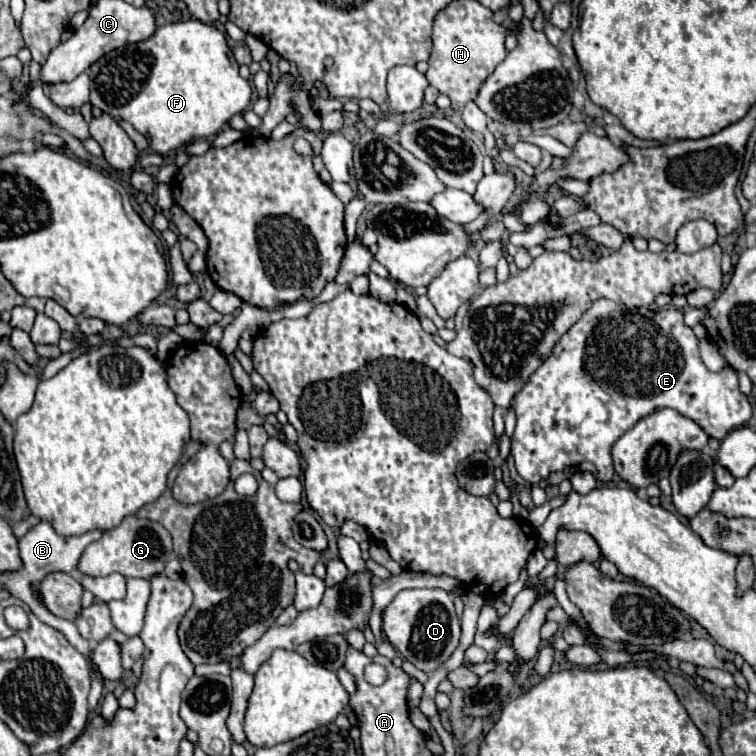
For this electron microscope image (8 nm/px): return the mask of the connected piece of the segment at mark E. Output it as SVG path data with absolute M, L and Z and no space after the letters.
M608 298L592 300L590 308L578 322L554 344L552 354L528 378L524 388L514 396L516 430L512 434L512 456L518 474L528 484L538 484L552 472L590 462L596 466L596 478L610 482L614 476L612 446L640 418L660 408L674 408L688 418L694 418L712 438L722 440L730 430L744 426L752 408L748 396L738 388L736 370L726 366L720 372L710 372L698 348L698 338L684 324L684 312L678 308L632 308L620 306Z

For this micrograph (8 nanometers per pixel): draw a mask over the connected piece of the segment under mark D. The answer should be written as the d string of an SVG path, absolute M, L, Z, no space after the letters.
M440 588L400 590L382 614L382 632L398 654L422 672L430 674L444 664L460 642L460 618L454 610L452 596Z

